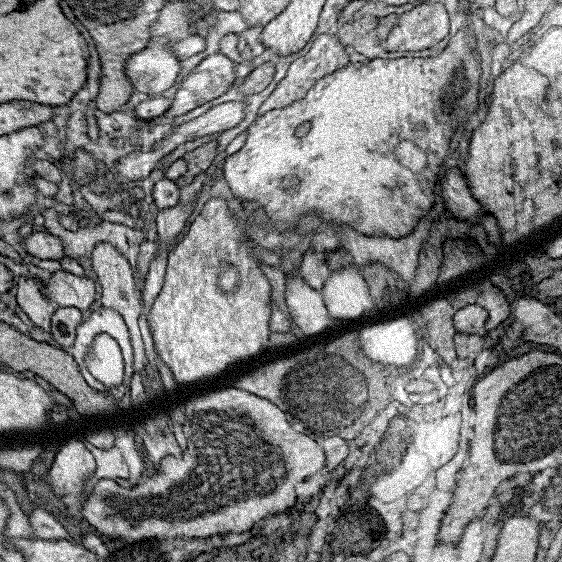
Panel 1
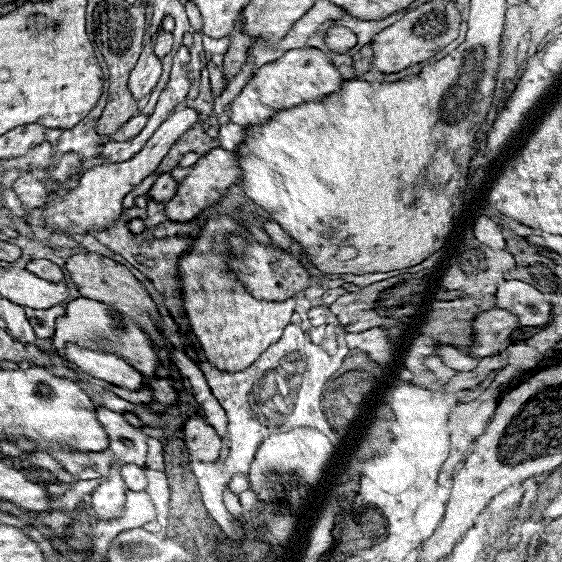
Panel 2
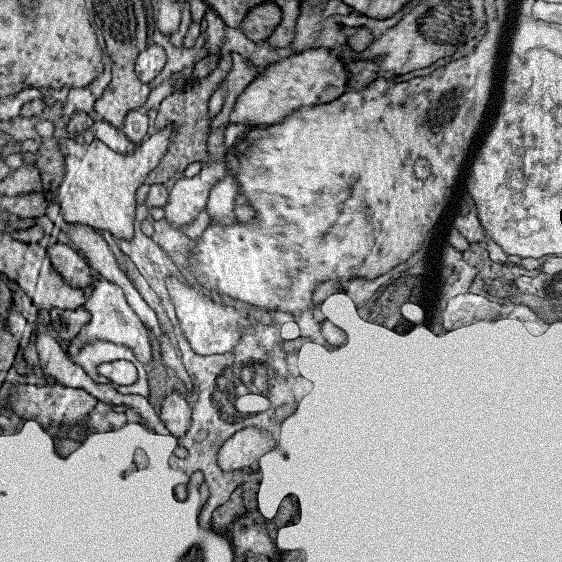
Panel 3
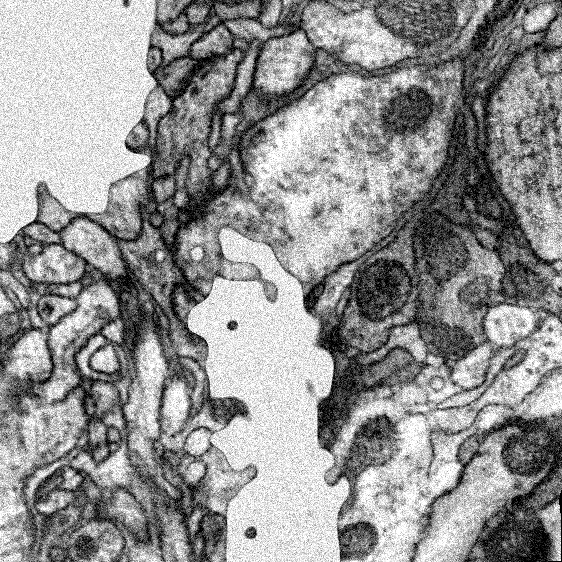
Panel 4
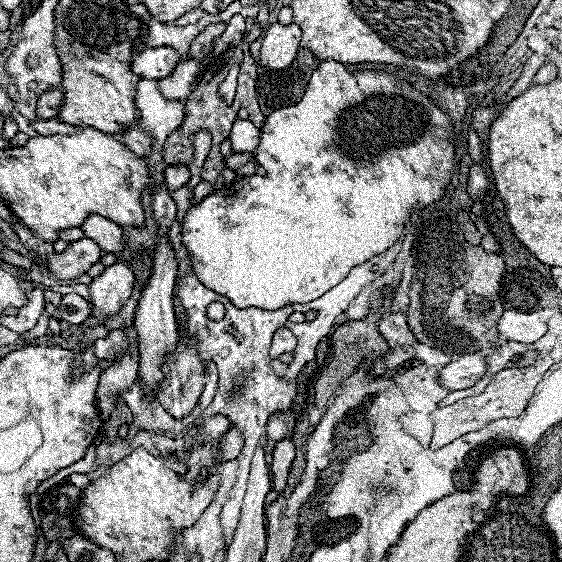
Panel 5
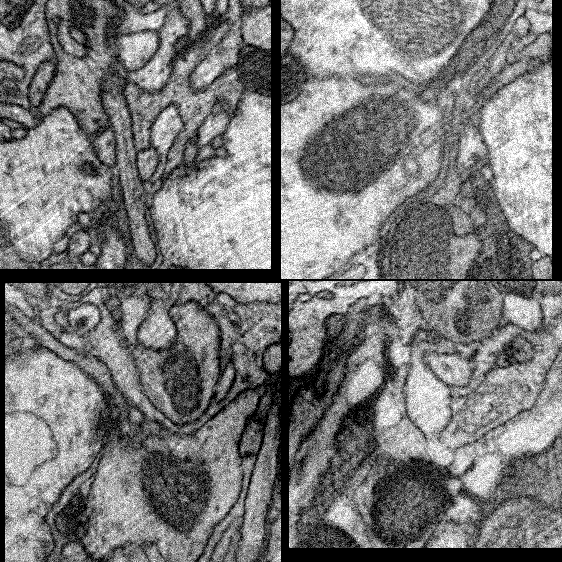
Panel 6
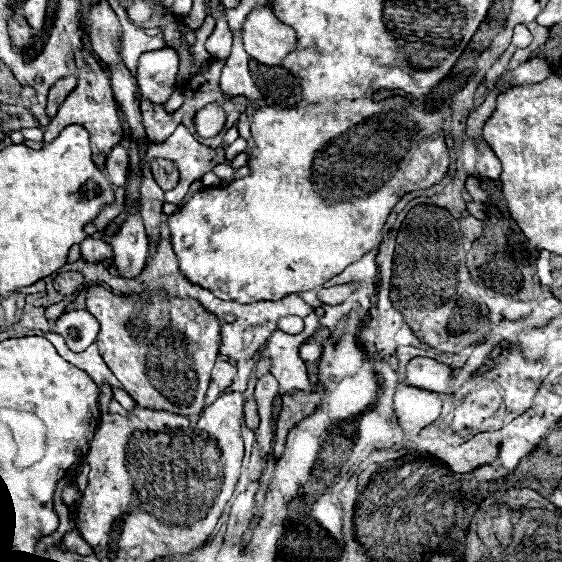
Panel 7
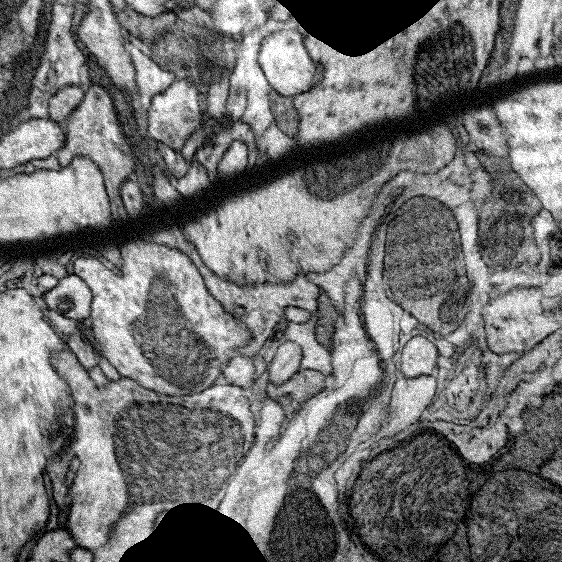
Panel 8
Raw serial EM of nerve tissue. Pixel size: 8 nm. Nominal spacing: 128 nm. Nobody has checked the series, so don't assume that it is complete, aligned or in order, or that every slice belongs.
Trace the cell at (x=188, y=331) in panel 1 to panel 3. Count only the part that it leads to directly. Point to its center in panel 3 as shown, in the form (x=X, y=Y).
(x=209, y=328)

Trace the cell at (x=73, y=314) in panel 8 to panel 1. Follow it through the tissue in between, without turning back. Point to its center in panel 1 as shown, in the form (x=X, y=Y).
(x=64, y=323)

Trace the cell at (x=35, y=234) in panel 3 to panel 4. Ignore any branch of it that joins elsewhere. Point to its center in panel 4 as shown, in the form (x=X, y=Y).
(x=41, y=233)

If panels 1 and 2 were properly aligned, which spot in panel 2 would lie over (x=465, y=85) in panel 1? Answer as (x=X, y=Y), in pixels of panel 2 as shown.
(x=477, y=86)

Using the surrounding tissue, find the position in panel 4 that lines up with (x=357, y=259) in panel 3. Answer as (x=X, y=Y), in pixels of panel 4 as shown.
(x=330, y=240)

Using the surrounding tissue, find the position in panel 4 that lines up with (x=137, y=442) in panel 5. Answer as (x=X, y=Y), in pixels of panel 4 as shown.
(x=133, y=438)

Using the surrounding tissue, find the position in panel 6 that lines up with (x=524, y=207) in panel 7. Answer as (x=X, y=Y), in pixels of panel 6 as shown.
(x=516, y=201)

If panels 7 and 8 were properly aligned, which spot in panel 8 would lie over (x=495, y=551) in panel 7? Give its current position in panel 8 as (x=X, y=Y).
(x=500, y=536)

